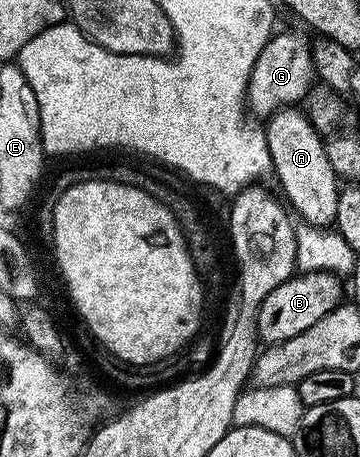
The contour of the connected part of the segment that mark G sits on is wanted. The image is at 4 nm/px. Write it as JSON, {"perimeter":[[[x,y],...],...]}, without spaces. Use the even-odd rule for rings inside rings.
{"perimeter":[[[275,32],[270,42],[260,51],[246,88],[246,103],[251,114],[258,119],[269,119],[280,109],[302,103],[315,88],[316,72],[311,42],[298,33]]]}

